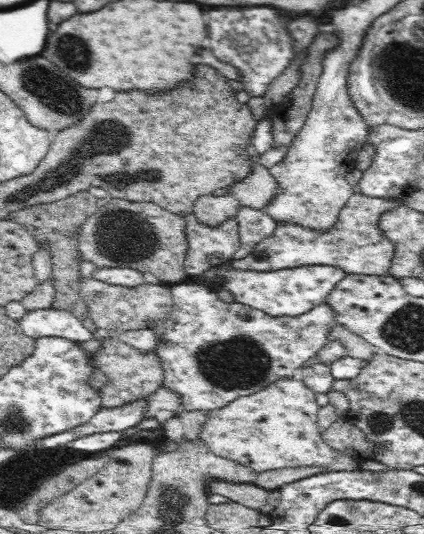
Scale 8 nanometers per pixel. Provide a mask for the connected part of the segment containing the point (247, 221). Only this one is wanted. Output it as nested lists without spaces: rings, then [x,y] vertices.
[[[240,206],[236,214],[241,247],[233,255],[233,259],[240,259],[246,257],[262,238],[271,235],[277,223],[259,209],[251,207]]]

